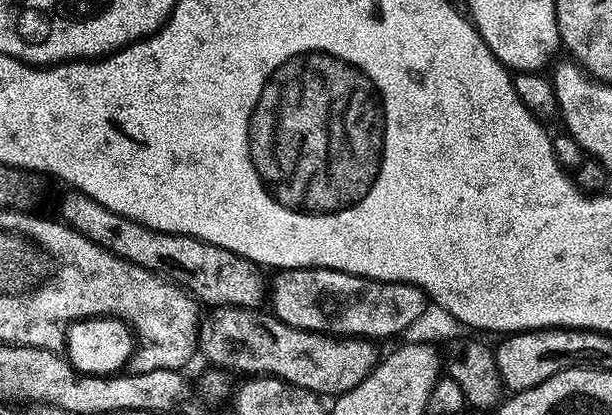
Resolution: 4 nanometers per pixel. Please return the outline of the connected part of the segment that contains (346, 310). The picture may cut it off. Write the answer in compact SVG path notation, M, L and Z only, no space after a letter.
M285 268L274 273L269 280L270 311L281 322L306 332L319 332L322 336L336 338L366 338L380 342L386 336L397 337L412 325L429 303L417 286L402 284L392 280L370 280L364 276L354 276L348 272L338 272L332 268Z

